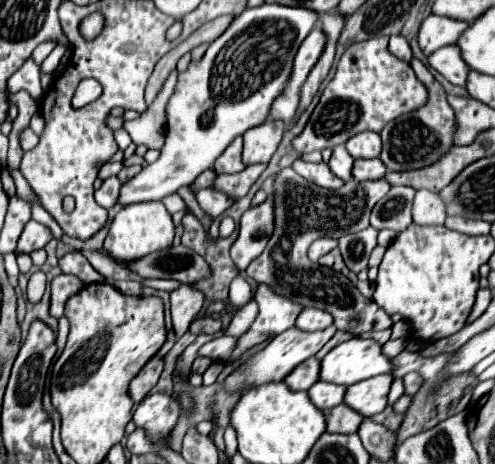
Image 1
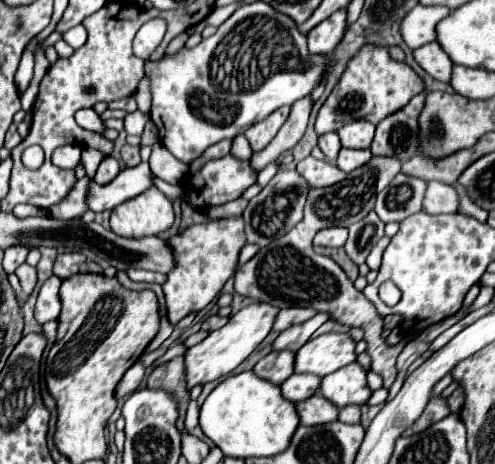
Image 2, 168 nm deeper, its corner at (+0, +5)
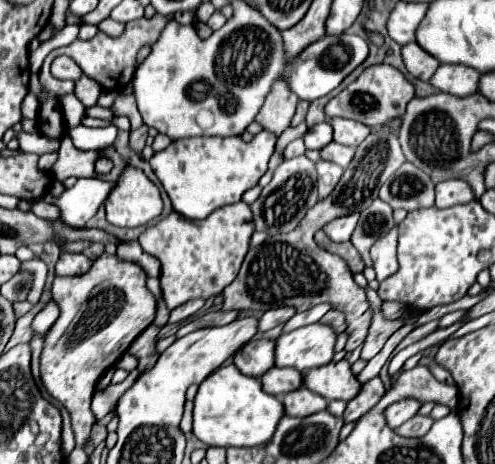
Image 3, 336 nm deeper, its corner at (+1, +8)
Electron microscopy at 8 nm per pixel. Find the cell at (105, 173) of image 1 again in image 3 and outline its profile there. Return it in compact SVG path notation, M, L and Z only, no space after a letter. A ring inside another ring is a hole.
M66 136L62 138L60 150L58 150L58 160L50 168L50 176L54 180L66 180L70 176L82 178L82 176L96 176L95 162L98 158L96 150L78 150L74 148L72 140Z

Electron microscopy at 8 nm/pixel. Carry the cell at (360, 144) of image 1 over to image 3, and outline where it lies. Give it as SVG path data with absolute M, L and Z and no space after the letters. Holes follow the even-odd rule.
M332 118L330 124L334 128L334 142L352 146L352 148L356 148L370 132L368 126L356 122L356 120L348 120L348 118Z

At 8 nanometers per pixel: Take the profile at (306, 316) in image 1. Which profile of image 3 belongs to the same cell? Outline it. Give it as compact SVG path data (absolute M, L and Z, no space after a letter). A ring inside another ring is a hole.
M282 306L282 308L272 308L268 312L262 314L262 318L258 320L258 332L266 332L278 324L288 322L292 316L296 314L296 310L292 310L292 306Z

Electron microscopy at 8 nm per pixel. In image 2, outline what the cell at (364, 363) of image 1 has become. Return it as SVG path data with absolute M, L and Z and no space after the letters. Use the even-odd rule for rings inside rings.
M325 333L311 339L297 351L295 373L313 373L325 377L331 371L357 361L355 341L347 333Z

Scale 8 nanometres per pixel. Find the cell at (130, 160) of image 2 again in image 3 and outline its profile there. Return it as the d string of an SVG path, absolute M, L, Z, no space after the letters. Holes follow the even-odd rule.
M142 124L138 130L130 132L130 146L134 152L142 152L142 148L146 146L146 138L148 138L148 126Z

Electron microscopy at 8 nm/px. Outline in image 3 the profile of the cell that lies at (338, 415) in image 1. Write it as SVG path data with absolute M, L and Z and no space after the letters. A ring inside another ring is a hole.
M298 388L296 392L288 392L282 396L282 404L284 404L284 412L288 416L310 416L314 412L320 412L320 410L326 410L328 402L310 392L308 388Z

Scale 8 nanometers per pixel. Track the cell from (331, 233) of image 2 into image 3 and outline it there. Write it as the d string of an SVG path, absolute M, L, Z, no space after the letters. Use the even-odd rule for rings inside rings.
M358 212L342 216L342 218L336 218L336 220L332 220L330 224L324 226L324 232L334 242L348 242L352 232L354 232L354 228L356 228L356 224L358 224L358 218L360 218Z

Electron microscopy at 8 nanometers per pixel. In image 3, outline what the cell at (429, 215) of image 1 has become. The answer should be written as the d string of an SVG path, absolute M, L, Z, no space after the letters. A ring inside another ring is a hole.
M444 180L436 184L436 206L450 208L456 204L466 204L476 200L472 188L464 180Z

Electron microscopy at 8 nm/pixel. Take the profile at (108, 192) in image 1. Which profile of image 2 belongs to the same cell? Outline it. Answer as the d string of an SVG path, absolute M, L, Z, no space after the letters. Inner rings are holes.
M109 155L109 157L105 157L105 159L101 161L101 165L99 165L99 169L97 169L97 175L95 175L93 179L95 179L95 183L105 185L105 183L113 181L119 171L121 171L121 165L117 163L117 159L113 159L113 157Z

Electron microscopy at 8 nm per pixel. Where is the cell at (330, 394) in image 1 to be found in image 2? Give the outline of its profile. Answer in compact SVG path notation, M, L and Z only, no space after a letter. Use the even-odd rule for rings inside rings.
M291 375L283 385L283 397L297 403L297 401L305 401L309 397L313 397L317 393L317 383L321 383L321 379L317 375Z

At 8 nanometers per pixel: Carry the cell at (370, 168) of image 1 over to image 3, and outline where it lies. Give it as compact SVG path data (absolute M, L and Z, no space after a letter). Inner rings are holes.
M330 142L330 144L326 144L326 146L320 150L320 158L322 158L322 160L330 160L330 162L342 166L342 168L346 168L346 166L350 164L352 156L354 156L354 148L340 146L340 144L336 144L336 142Z

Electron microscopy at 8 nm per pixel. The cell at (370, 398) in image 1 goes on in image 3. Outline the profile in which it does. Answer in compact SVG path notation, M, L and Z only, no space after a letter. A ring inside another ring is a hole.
M348 360L328 362L324 368L312 368L304 372L304 386L314 394L320 394L328 402L348 402L360 392L360 384L352 374Z

